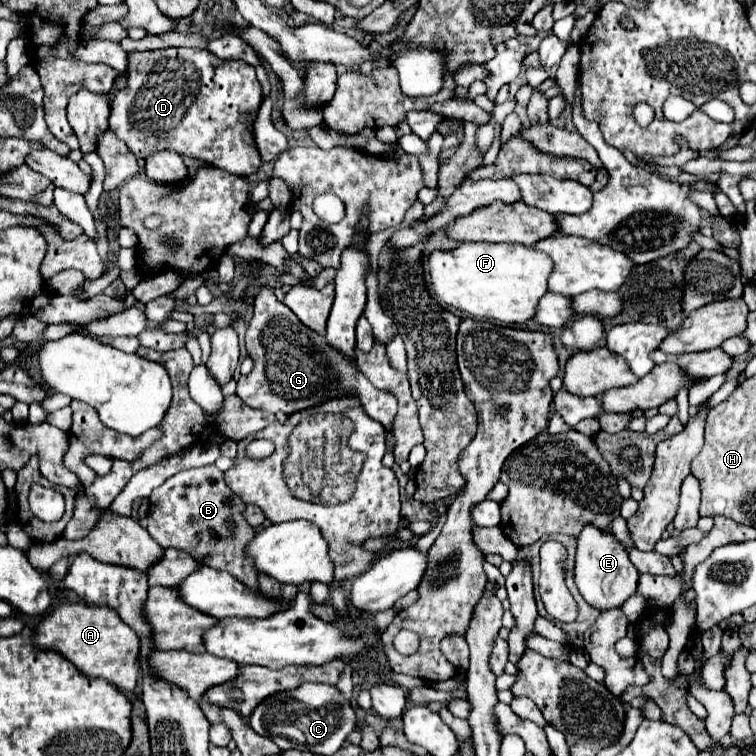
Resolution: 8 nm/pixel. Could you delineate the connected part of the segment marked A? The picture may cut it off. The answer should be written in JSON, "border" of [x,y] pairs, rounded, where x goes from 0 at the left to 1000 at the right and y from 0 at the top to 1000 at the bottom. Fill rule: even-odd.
{"border":[[[81,798],[65,808],[46,832],[49,858],[75,861],[94,874],[104,890],[118,898],[142,898],[160,914],[176,914],[184,896],[184,843],[144,803],[120,803],[112,798]]]}

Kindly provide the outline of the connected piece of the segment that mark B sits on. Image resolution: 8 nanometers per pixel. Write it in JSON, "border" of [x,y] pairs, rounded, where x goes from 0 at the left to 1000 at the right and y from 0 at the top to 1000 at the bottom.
{"border":[[[284,615],[245,620],[202,647],[197,671],[197,708],[213,724],[229,724],[250,731],[266,747],[300,755],[332,779],[340,779],[340,758],[319,734],[319,724],[329,718],[337,700],[319,684],[321,663],[311,657],[295,636],[295,623]]]}

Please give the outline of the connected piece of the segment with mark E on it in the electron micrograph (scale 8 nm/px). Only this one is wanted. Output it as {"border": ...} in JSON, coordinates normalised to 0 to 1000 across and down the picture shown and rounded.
{"border":[[[776,692],[763,708],[763,729],[761,729],[761,750],[758,766],[763,771],[771,792],[790,806],[811,806],[821,803],[829,790],[840,784],[845,758],[832,739],[832,729],[816,716],[811,705],[800,705],[798,700]]]}

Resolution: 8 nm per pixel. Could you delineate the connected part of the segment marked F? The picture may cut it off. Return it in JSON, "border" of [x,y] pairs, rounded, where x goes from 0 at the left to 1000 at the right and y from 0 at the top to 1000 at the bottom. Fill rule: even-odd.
{"border":[[[610,321],[594,332],[575,329],[562,340],[560,351],[578,401],[620,414],[628,423],[656,423],[669,430],[689,430],[705,419],[710,396],[724,388],[724,366],[731,356],[731,345],[724,337],[716,337],[713,332],[684,321]]]}

